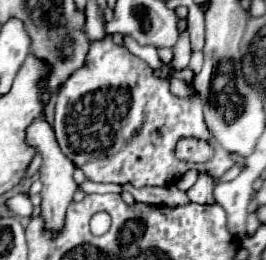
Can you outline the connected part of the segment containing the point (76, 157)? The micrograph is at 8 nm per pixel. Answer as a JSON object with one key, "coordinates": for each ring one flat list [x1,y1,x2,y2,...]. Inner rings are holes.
{"coordinates":[[111,34,101,40,91,40,85,64,75,70,67,82,61,86,57,102,55,102,55,122,53,122,55,136,59,138,59,146,63,154,79,166,85,176,93,182,113,182,113,184,133,184,135,188,141,186,167,186,177,182,187,170,195,168,199,172,209,172,215,178,221,178,235,162,229,152,215,152,215,156,205,164,189,164,177,160,173,150,175,142,183,136,203,138,215,146,211,140,211,132,203,122,203,110,199,96,179,98,171,94,169,80,157,78,149,64,137,56,133,56,125,46,119,46]]}

